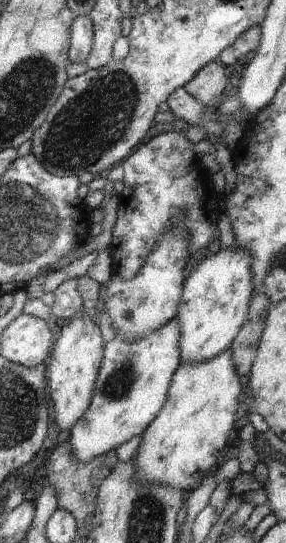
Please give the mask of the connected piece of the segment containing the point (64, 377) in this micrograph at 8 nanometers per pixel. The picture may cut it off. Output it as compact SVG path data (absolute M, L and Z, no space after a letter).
M87 311L82 312L73 316L69 325L65 323L47 357L48 397L51 408L55 411L55 421L63 431L69 431L87 411L93 397L98 369L104 356L105 344L99 326L94 325L89 319L90 314Z

